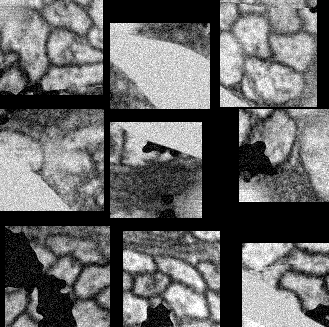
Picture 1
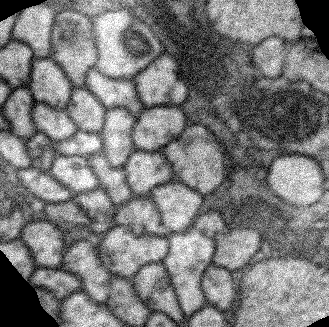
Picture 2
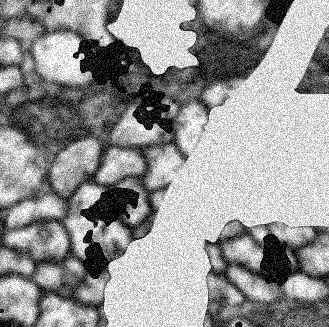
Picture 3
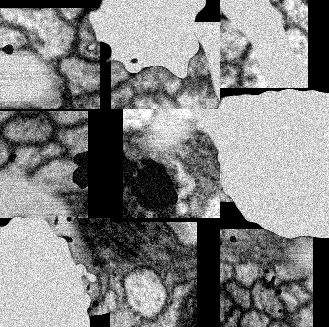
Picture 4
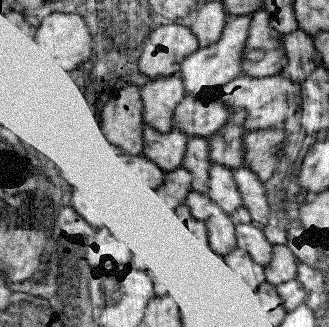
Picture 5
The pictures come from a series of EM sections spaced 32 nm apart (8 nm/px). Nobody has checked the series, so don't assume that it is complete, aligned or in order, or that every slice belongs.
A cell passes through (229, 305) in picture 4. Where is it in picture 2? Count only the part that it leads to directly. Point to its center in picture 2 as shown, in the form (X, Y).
(76, 173)

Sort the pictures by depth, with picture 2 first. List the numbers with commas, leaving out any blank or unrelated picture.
2, 1, 5, 3, 4

